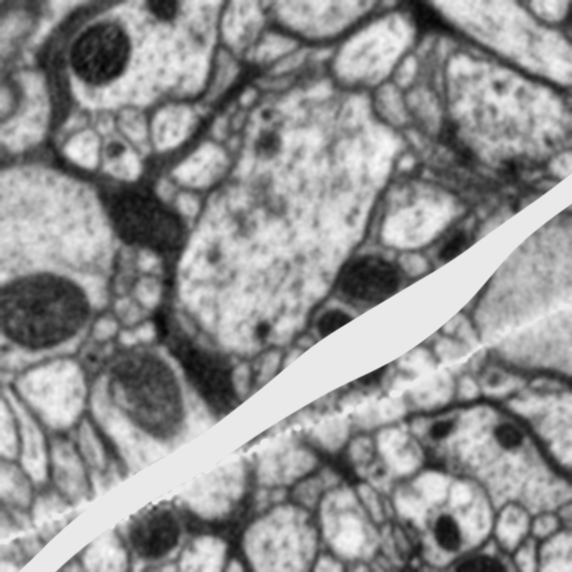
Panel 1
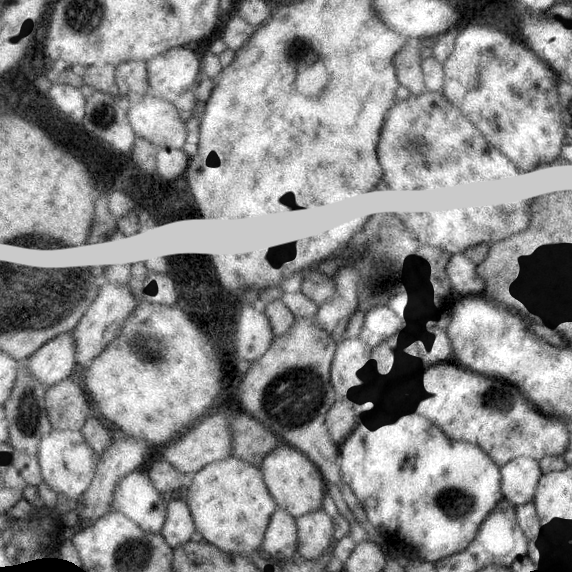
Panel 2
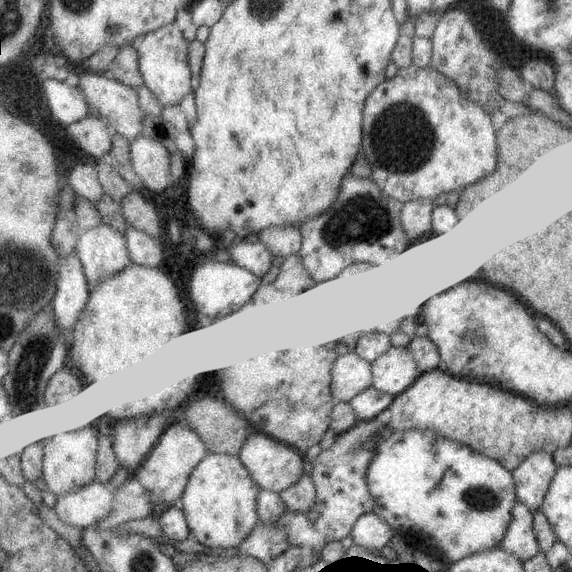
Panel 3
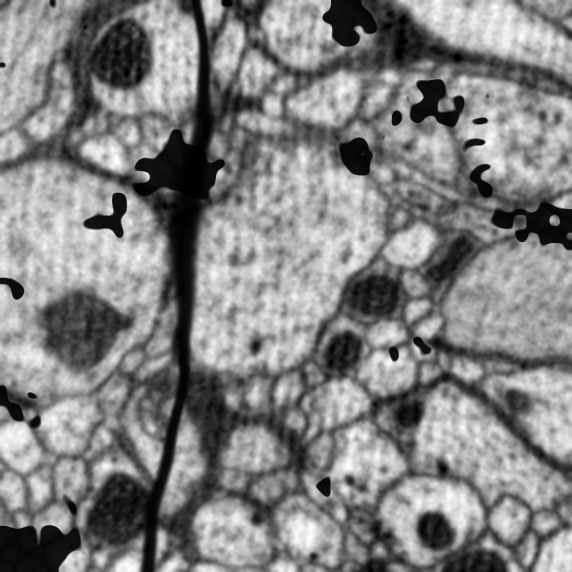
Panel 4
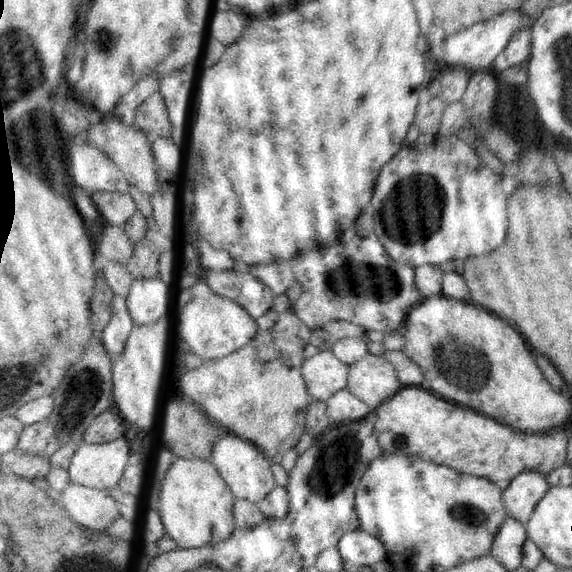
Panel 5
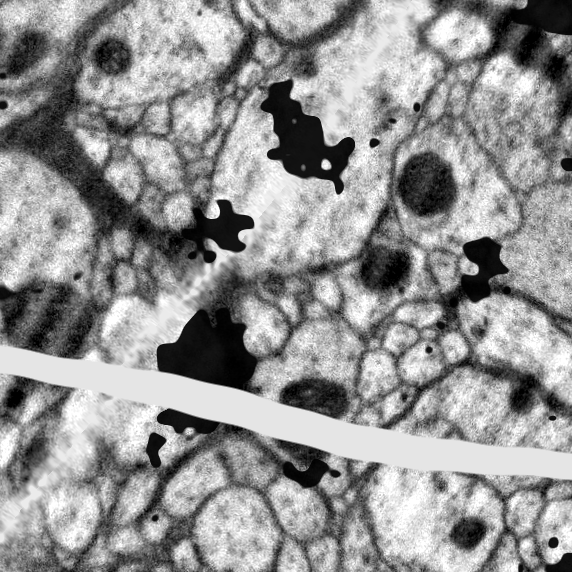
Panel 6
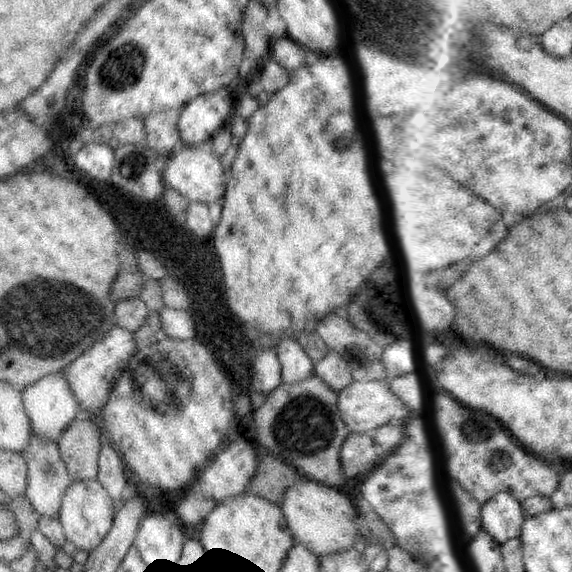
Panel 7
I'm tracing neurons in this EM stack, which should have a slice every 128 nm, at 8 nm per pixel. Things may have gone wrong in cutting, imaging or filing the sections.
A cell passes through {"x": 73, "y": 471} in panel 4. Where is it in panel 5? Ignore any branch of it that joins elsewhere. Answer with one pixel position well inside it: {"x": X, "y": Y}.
{"x": 103, "y": 430}

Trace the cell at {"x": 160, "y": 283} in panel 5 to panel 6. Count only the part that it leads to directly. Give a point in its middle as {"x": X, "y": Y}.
{"x": 128, "y": 318}

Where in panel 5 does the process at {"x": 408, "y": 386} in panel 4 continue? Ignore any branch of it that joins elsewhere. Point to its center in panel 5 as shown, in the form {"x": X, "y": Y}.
{"x": 373, "y": 380}

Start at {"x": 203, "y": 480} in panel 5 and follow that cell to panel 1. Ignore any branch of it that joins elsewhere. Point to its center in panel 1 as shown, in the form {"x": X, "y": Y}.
{"x": 283, "y": 545}

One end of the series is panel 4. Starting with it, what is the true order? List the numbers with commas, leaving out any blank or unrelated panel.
4, 1, 7, 2, 6, 3, 5

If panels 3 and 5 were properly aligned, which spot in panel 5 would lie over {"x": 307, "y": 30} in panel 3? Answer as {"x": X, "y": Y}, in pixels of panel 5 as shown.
{"x": 326, "y": 94}

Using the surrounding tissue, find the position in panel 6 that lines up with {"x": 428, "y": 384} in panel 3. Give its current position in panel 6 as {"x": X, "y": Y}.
{"x": 450, "y": 379}

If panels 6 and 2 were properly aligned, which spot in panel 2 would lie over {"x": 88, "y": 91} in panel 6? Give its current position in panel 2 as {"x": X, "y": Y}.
{"x": 58, "y": 44}

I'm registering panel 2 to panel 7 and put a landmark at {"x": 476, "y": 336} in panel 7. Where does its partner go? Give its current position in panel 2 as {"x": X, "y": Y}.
{"x": 500, "y": 310}

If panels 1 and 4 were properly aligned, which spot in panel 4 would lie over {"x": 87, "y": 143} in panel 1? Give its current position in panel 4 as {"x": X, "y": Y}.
{"x": 111, "y": 144}

